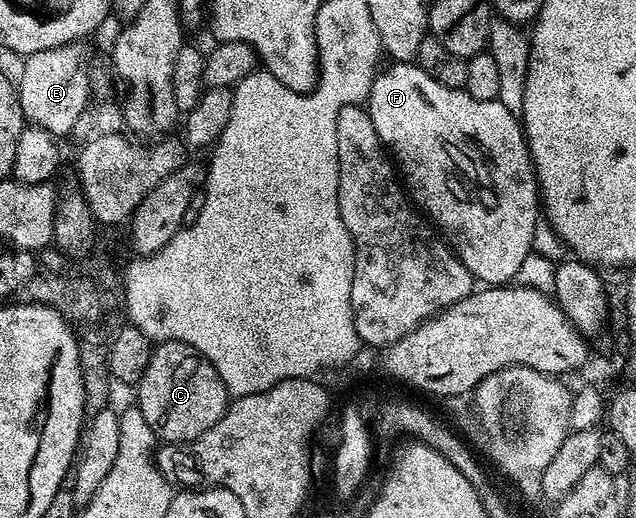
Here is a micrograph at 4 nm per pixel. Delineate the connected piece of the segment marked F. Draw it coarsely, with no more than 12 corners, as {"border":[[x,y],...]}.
{"border":[[396,62],[366,99],[485,287],[542,218],[521,119]]}

